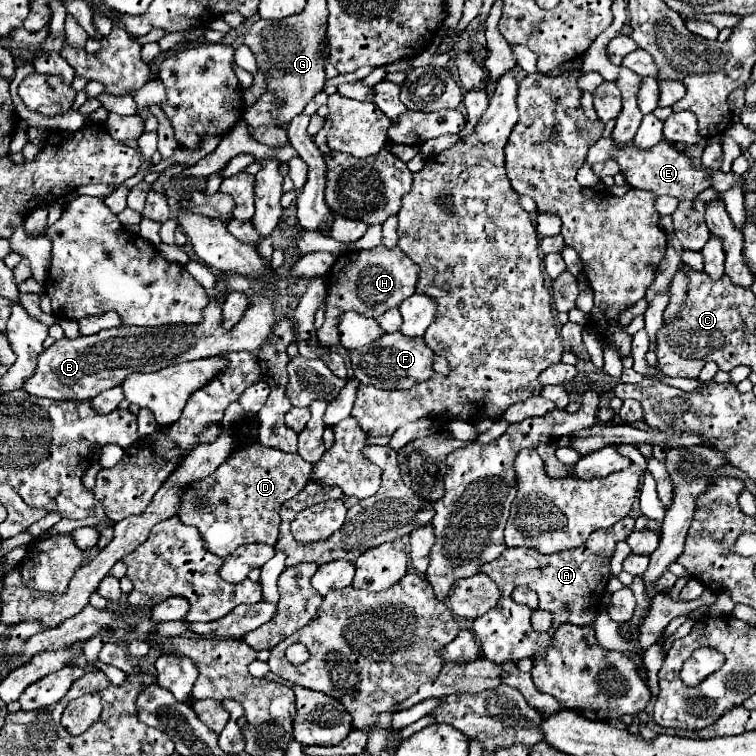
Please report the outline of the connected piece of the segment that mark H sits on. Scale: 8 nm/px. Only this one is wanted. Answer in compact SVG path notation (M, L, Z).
M383 245L367 251L349 251L339 255L337 263L327 273L327 299L325 299L325 323L317 329L317 339L323 347L337 347L339 321L345 311L355 311L365 317L379 317L391 307L399 307L407 297L415 293L419 267L405 257L399 247L387 249Z

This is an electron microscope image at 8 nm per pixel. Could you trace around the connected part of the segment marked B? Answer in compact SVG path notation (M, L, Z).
M219 273L215 291L217 297L209 297L203 309L203 321L195 325L161 325L161 327L117 327L105 329L89 337L59 339L37 357L37 367L31 377L23 381L23 391L47 397L53 401L83 401L93 399L105 389L121 383L133 371L153 373L173 363L185 363L219 355L223 351L257 351L273 333L277 323L273 303L264 295L256 294L242 319L231 329L223 327L223 301L227 297L227 275Z

